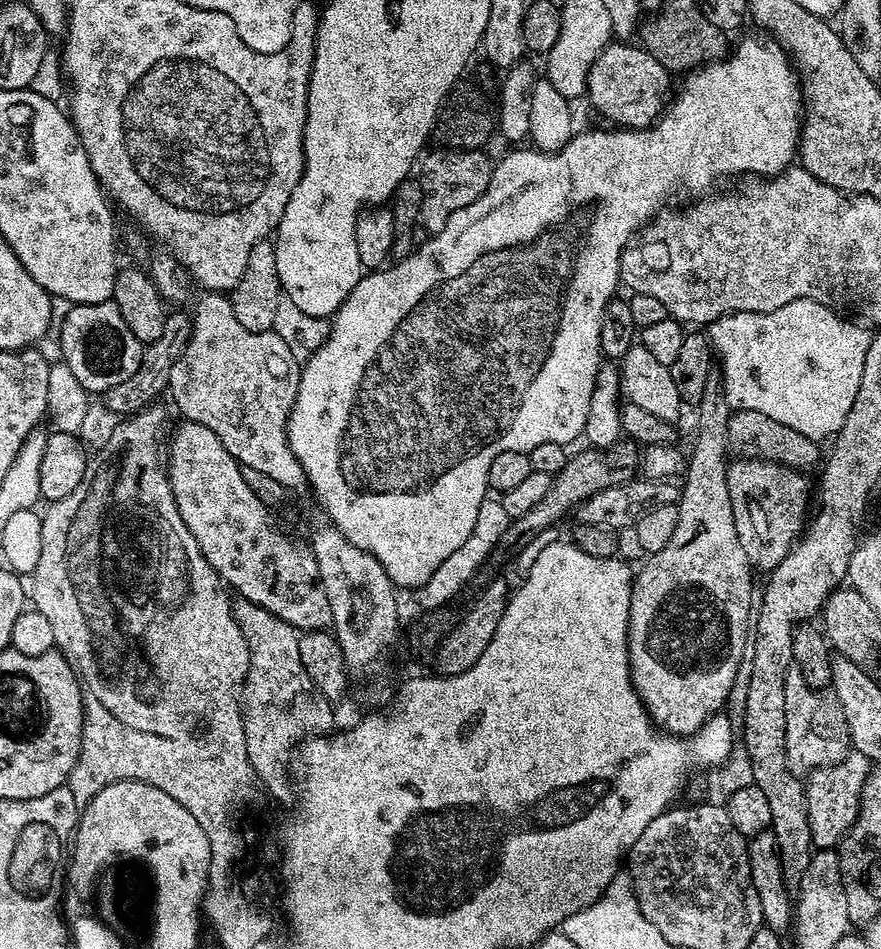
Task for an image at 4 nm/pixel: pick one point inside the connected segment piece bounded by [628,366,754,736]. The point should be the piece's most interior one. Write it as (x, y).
(688, 630)

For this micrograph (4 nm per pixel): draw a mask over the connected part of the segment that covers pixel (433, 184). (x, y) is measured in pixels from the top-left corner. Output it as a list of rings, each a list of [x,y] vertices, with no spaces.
[[[443,146],[435,150],[437,152],[429,151],[418,164],[418,179],[422,186],[419,227],[423,231],[425,228],[428,234],[440,232],[442,226],[450,222],[450,214],[458,214],[458,210],[470,206],[470,202],[477,200],[488,189],[494,167],[494,160],[484,150]]]

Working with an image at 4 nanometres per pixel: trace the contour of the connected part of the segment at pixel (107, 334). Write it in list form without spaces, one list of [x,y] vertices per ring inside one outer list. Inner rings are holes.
[[[113,300],[97,304],[73,304],[60,324],[60,352],[62,362],[70,366],[74,378],[82,382],[89,394],[103,394],[121,382],[126,382],[138,370],[144,348],[140,340],[130,334],[130,326],[122,318],[122,310]]]

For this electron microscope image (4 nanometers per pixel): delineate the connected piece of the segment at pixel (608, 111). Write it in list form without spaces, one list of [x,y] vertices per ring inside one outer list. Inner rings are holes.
[[[610,42],[600,52],[589,70],[586,96],[602,115],[618,123],[615,125],[624,128],[647,128],[655,123],[669,103],[672,94],[670,79],[672,74],[668,68],[662,66],[642,46],[628,42]]]

